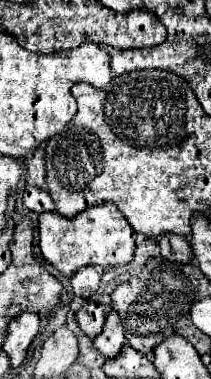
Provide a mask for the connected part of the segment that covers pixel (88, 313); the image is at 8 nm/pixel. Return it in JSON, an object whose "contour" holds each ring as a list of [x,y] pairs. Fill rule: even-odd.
{"contour":[[[87,299],[79,311],[75,311],[75,319],[79,329],[89,337],[95,339],[105,323],[105,309],[97,299]]]}

